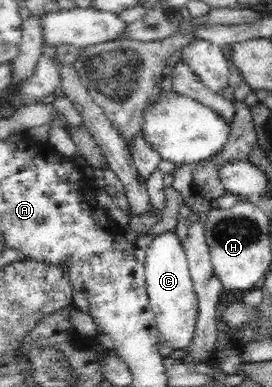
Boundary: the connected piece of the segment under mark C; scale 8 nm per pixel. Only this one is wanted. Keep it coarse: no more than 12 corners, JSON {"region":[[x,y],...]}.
{"region":[[175,233],[145,252],[159,336],[189,348],[198,298]]}

